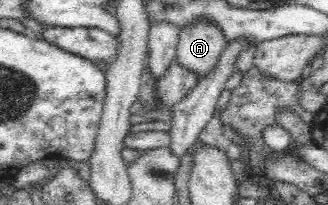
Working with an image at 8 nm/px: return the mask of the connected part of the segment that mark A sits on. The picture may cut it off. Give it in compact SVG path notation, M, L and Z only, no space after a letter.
M196 20L192 24L186 24L180 29L180 35L177 43L175 59L187 70L194 72L199 80L204 78L206 74L210 74L210 70L218 64L222 52L226 50L227 41L222 30L214 22L205 22L205 20Z

